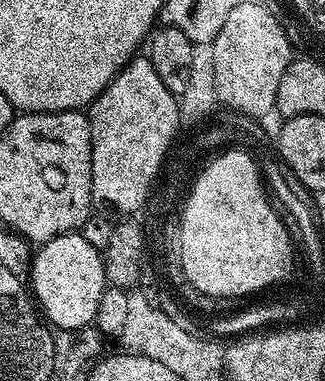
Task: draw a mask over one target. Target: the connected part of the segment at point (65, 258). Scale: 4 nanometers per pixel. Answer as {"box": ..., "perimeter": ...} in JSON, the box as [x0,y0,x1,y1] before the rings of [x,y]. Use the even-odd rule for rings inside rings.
{"box":[29,232,109,330],"perimeter":[[[72,232],[62,234],[53,240],[42,243],[34,251],[29,275],[29,286],[42,316],[52,327],[59,330],[77,330],[92,325],[97,316],[97,304],[101,301],[101,292],[109,285],[103,271],[103,255],[100,250],[93,248],[82,233]]]}

